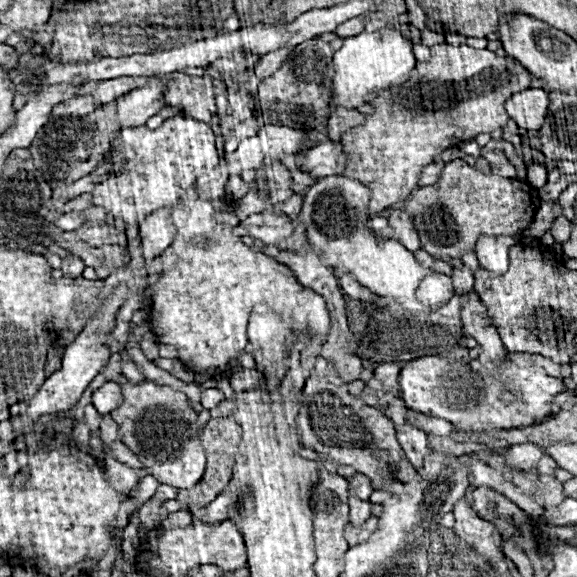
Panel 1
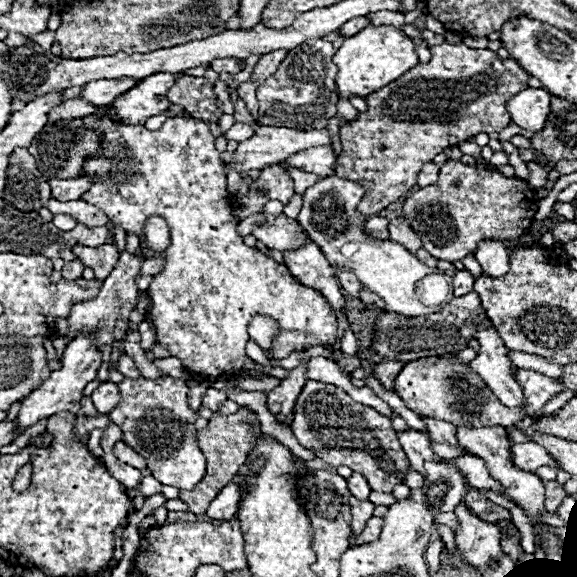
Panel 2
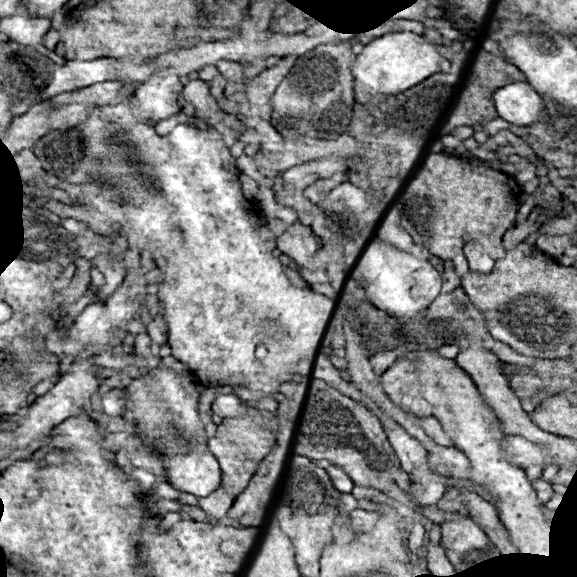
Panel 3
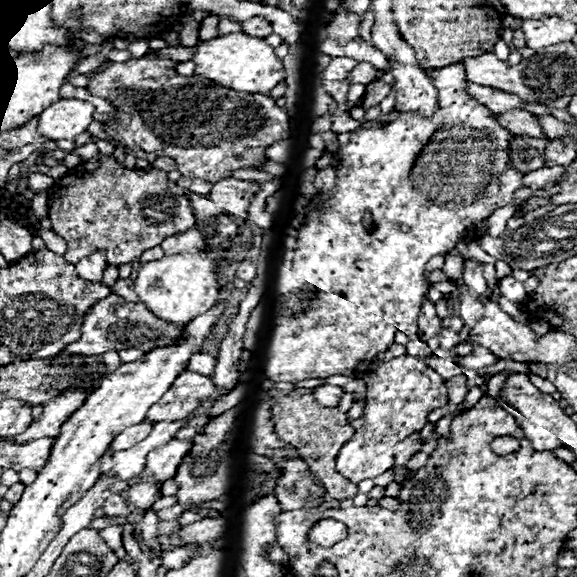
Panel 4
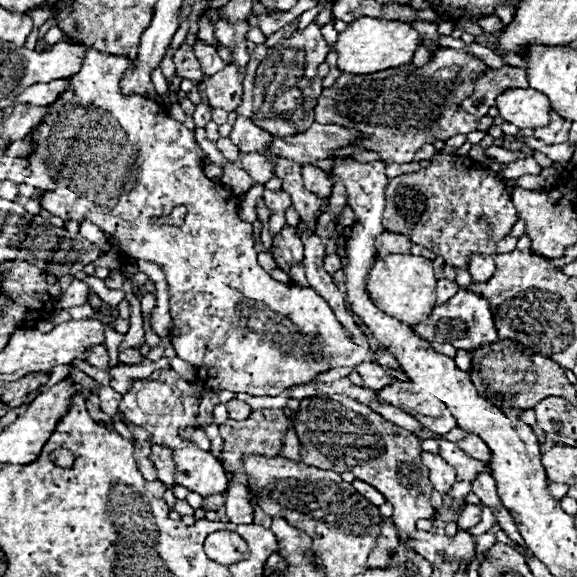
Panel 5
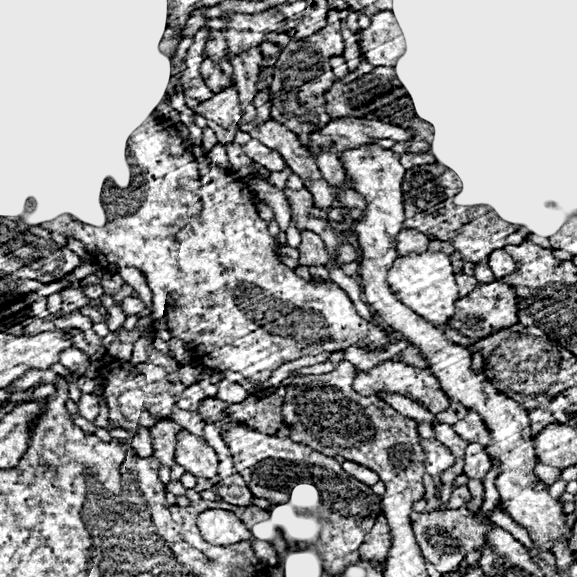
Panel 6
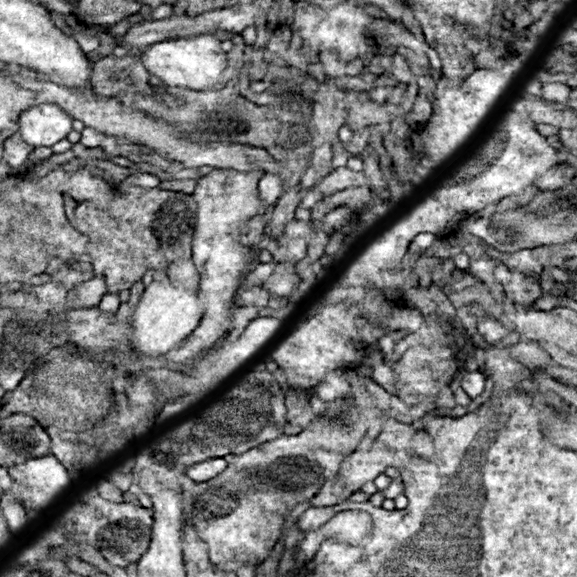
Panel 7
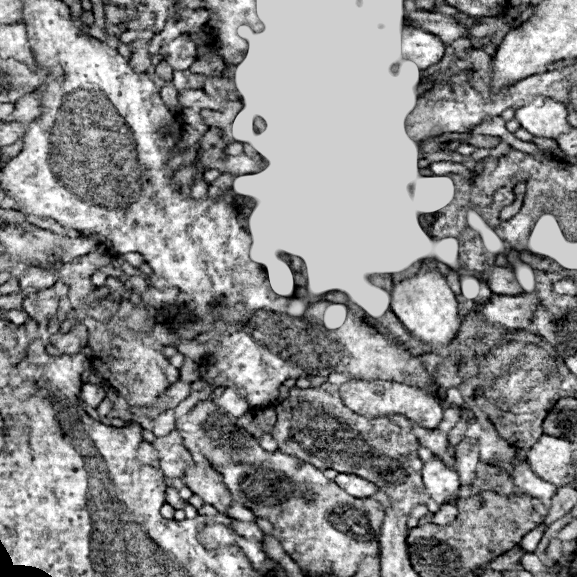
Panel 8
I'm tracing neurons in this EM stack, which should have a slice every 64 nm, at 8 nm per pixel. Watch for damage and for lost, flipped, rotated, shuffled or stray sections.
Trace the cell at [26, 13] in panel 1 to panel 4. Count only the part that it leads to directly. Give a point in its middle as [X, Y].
[539, 36]

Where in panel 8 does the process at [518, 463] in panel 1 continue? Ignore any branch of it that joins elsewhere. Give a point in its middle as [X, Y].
[568, 465]

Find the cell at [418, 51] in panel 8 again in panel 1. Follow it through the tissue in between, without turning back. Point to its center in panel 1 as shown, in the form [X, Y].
[367, 65]

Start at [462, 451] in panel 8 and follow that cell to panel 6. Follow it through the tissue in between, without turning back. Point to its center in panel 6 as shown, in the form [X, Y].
[477, 464]

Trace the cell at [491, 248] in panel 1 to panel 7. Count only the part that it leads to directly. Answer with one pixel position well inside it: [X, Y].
[88, 294]

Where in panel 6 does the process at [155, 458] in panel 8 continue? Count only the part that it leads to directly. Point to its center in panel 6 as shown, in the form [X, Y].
[142, 444]

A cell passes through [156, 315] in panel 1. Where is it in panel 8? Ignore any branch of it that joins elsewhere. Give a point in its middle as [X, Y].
[92, 161]

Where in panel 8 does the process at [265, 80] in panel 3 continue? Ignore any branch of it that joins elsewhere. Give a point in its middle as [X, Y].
[189, 99]

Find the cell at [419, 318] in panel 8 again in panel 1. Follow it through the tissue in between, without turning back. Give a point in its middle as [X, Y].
[338, 228]

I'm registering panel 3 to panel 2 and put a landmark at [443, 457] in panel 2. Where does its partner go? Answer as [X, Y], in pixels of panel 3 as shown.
[427, 450]

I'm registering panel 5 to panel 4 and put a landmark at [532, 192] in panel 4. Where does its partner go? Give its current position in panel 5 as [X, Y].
[53, 194]

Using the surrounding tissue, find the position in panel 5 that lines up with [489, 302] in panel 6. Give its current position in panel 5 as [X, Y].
[471, 309]

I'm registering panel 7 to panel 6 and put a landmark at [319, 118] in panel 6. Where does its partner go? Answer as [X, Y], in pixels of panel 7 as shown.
[274, 144]

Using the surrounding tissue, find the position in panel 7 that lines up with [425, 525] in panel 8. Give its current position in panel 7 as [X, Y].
[132, 505]

